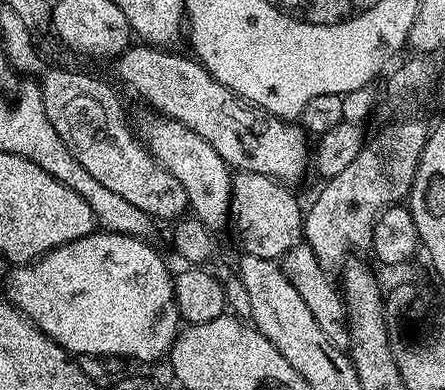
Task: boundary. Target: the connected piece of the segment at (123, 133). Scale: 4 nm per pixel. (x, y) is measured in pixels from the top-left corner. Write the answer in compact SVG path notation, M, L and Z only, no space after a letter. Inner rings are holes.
M64 67L50 68L44 76L39 76L38 82L42 101L46 105L46 117L50 117L50 125L54 125L54 133L62 137L66 149L70 149L70 153L78 157L81 165L105 189L118 193L118 197L130 201L130 205L142 209L142 213L146 213L154 221L160 221L160 219L176 221L189 210L188 197L181 182L174 177L173 173L170 173L170 169L166 169L148 152L148 148L138 138L137 132L133 128L132 131L128 128L124 107L110 84L103 83L92 75L83 75L80 71L67 71Z

